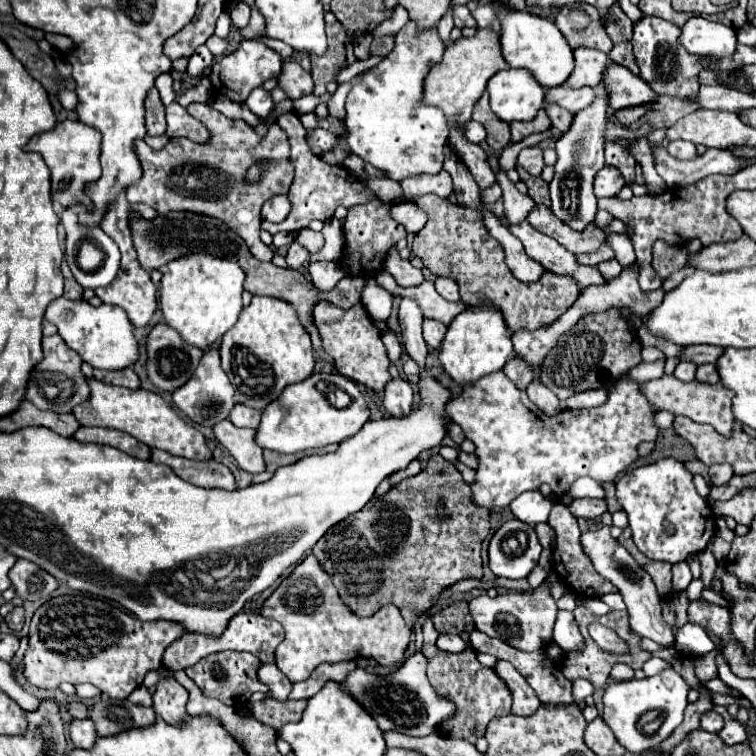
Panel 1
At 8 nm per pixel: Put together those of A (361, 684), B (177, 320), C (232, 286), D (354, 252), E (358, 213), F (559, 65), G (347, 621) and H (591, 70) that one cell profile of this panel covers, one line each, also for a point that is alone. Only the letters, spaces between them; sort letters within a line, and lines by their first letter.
A
B C
D E
F
G
H

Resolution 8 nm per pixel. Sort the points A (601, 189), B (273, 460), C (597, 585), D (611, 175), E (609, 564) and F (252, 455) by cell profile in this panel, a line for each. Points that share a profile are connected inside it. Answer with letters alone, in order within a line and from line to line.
A D
B
C
E
F

